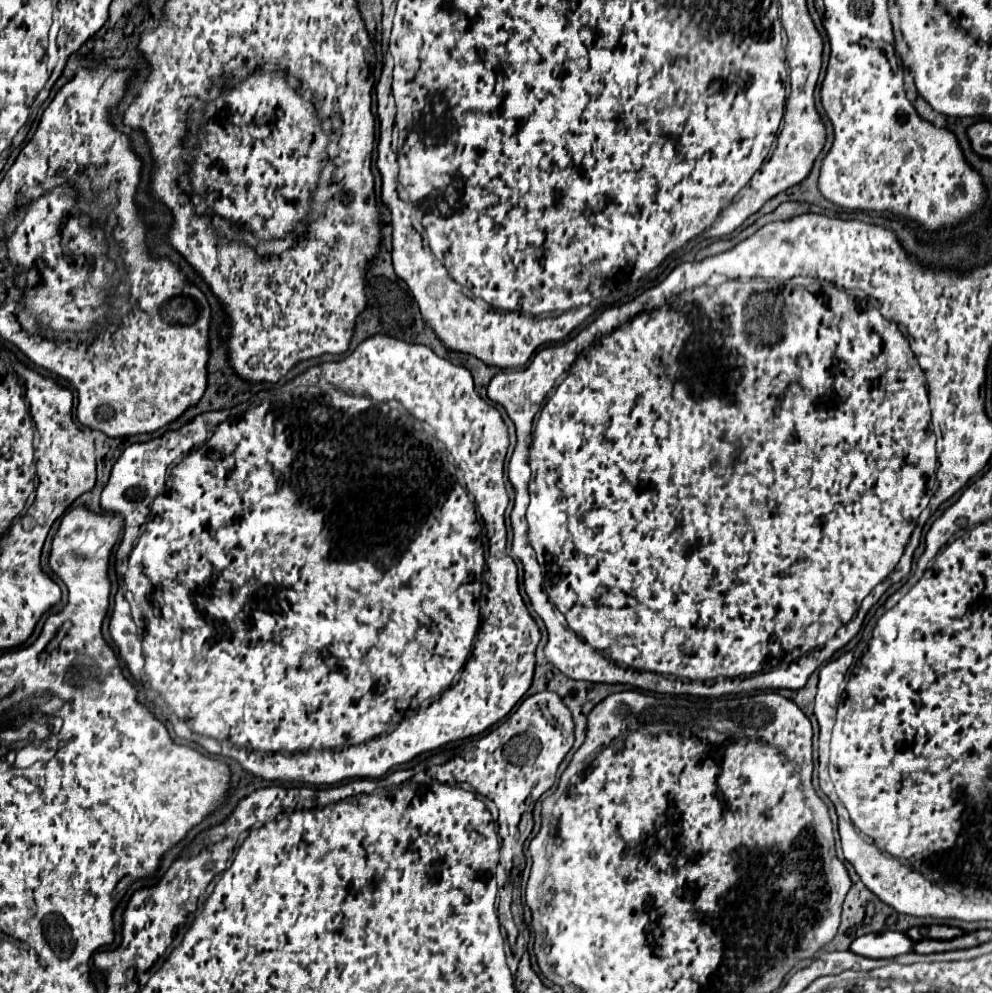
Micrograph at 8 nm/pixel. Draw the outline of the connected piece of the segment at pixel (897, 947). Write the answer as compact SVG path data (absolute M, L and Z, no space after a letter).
M886 930L880 934L864 934L856 938L850 944L850 950L860 954L860 956L870 956L870 958L894 958L904 952L912 952L914 940L908 938L904 932L894 932Z

